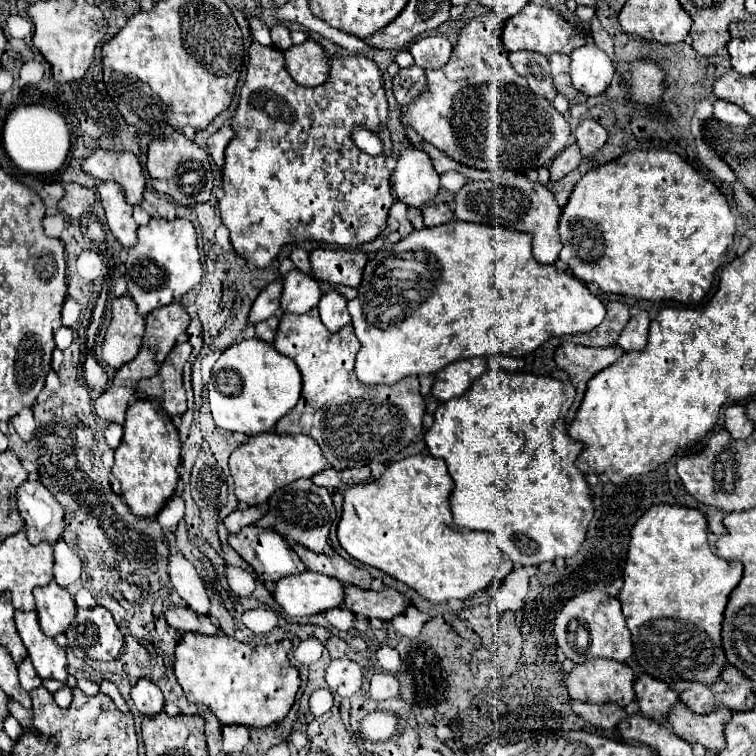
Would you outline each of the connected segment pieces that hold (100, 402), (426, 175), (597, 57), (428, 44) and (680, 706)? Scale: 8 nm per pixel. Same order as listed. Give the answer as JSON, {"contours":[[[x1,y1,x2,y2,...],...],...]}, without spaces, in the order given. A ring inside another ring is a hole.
{"contours":[[[141,348,137,358,121,366,111,382,111,386,95,400,95,412,101,420,109,424,125,424,125,410,133,400,137,382,143,378,153,378,159,372,155,362,155,352]],[[419,148,401,150,393,178,397,200,413,208,425,208,439,192,439,174,431,158]],[[593,42,571,52,571,80,585,96,603,94,615,74,613,60]],[[421,38,411,44,409,52,413,54,419,68,441,68,451,58,453,44,447,38]],[[677,702,669,712,669,724,677,736,681,736,689,744,701,744,711,752,721,752,727,742,723,736,725,720,731,718,727,708,717,708,707,716,699,716,691,712,683,702]]]}

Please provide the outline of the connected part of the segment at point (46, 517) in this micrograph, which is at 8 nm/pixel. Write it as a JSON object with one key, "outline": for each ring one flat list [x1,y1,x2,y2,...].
{"outline":[[27,480,17,488,17,508,25,520,25,532,31,544,55,544,61,538,65,512,55,496,39,480]]}

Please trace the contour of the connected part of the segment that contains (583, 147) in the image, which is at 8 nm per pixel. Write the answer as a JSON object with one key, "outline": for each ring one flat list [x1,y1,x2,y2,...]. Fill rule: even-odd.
{"outline":[[581,120,575,130,575,138,577,138,577,146,581,150,581,156,591,156,599,148,603,148,603,144,607,140,607,132,595,120]]}

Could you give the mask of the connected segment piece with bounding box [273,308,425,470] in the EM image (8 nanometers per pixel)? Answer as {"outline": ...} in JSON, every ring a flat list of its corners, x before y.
{"outline":[[311,308,305,314,283,314,273,346,281,354,293,358,301,370,301,376,303,376,301,400,295,406,295,410,291,410,287,416,283,416,277,422,275,432,277,434,299,434,301,432,301,434,313,436,317,440,317,444,321,446,325,458,329,460,329,464,335,470,369,466,373,460,379,460,381,464,389,464,393,460,393,456,399,454,403,448,407,448,413,442,413,438,423,430,425,400,419,394,417,376,403,378,391,386,389,384,369,386,369,384,359,382,357,376,353,374,353,364,355,364,355,354,359,350,359,340,353,334,351,326,339,330,337,334,329,332,323,326,317,308]]}

